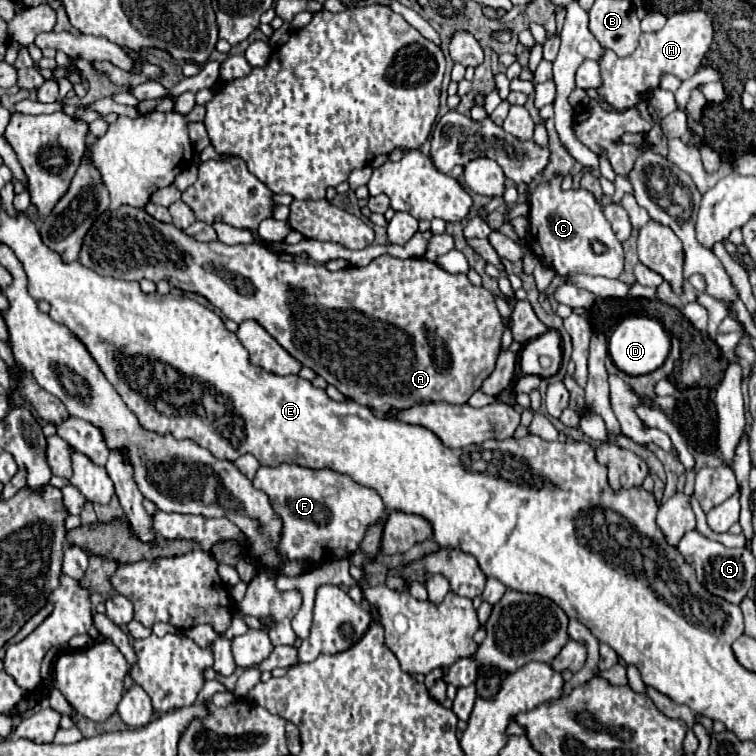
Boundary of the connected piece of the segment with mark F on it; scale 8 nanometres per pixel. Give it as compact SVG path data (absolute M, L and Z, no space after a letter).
M280 464L278 468L260 466L252 482L254 488L268 494L276 514L284 522L280 552L290 560L306 558L312 566L352 556L366 528L384 514L384 502L378 492L334 470L312 470L298 464Z

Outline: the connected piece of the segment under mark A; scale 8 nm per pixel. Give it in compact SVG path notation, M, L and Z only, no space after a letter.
M122 206L118 210L106 210L94 220L84 236L80 262L102 276L128 282L140 282L142 278L160 282L166 278L172 288L204 296L234 322L246 318L258 320L302 366L312 368L346 398L370 406L376 412L438 400L466 404L470 394L494 370L496 356L500 354L504 328L492 294L484 286L470 284L466 274L450 274L430 260L398 260L384 254L370 266L330 272L322 264L280 262L276 254L258 244L228 246L220 240L204 244L174 228L174 224L154 220L146 210Z

